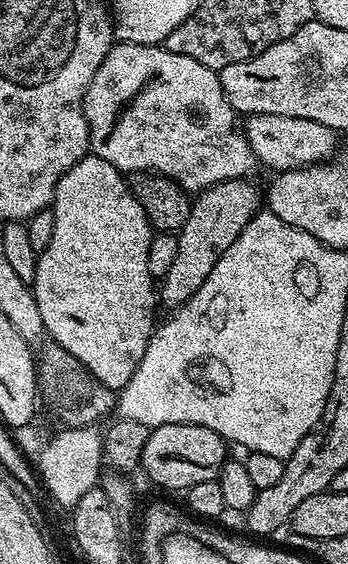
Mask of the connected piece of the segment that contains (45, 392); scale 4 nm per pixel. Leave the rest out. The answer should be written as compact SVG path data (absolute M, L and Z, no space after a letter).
M50 342L42 350L42 356L40 352L36 360L40 394L45 407L47 404L54 411L59 425L67 428L89 428L97 425L97 420L104 419L109 412L115 411L115 389L104 386L104 382L97 380L79 360L72 358L72 354L64 350L64 346Z

